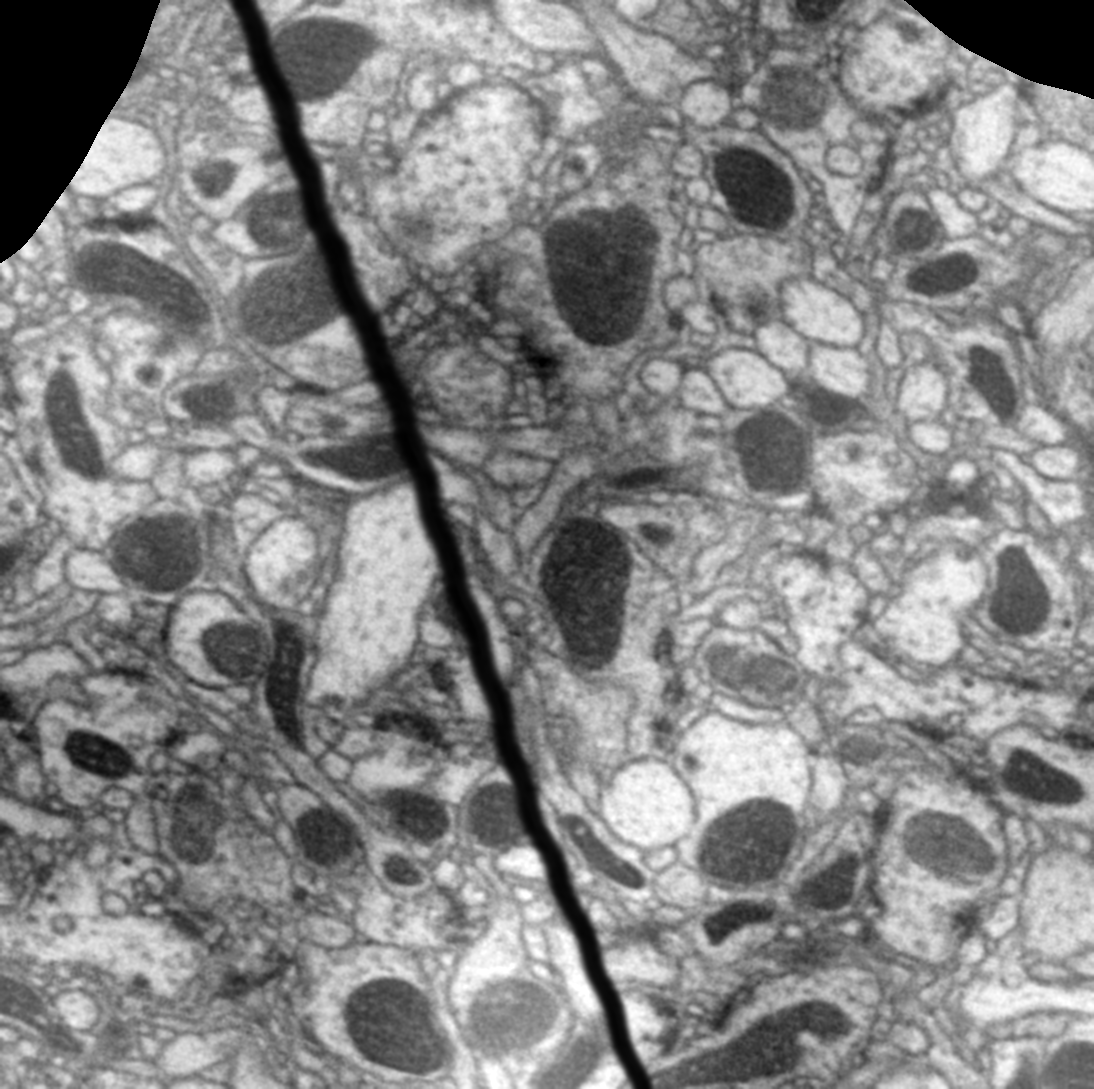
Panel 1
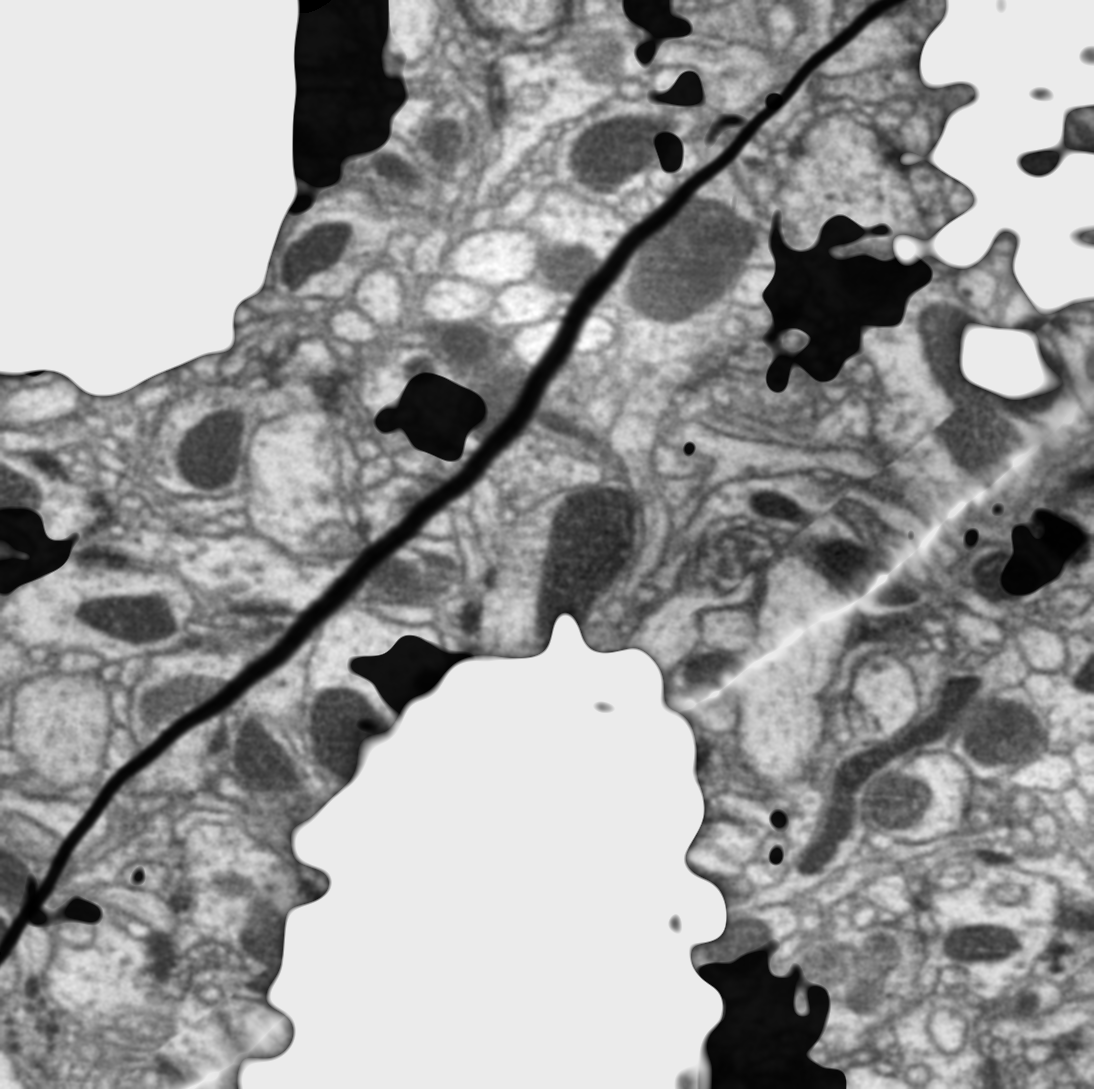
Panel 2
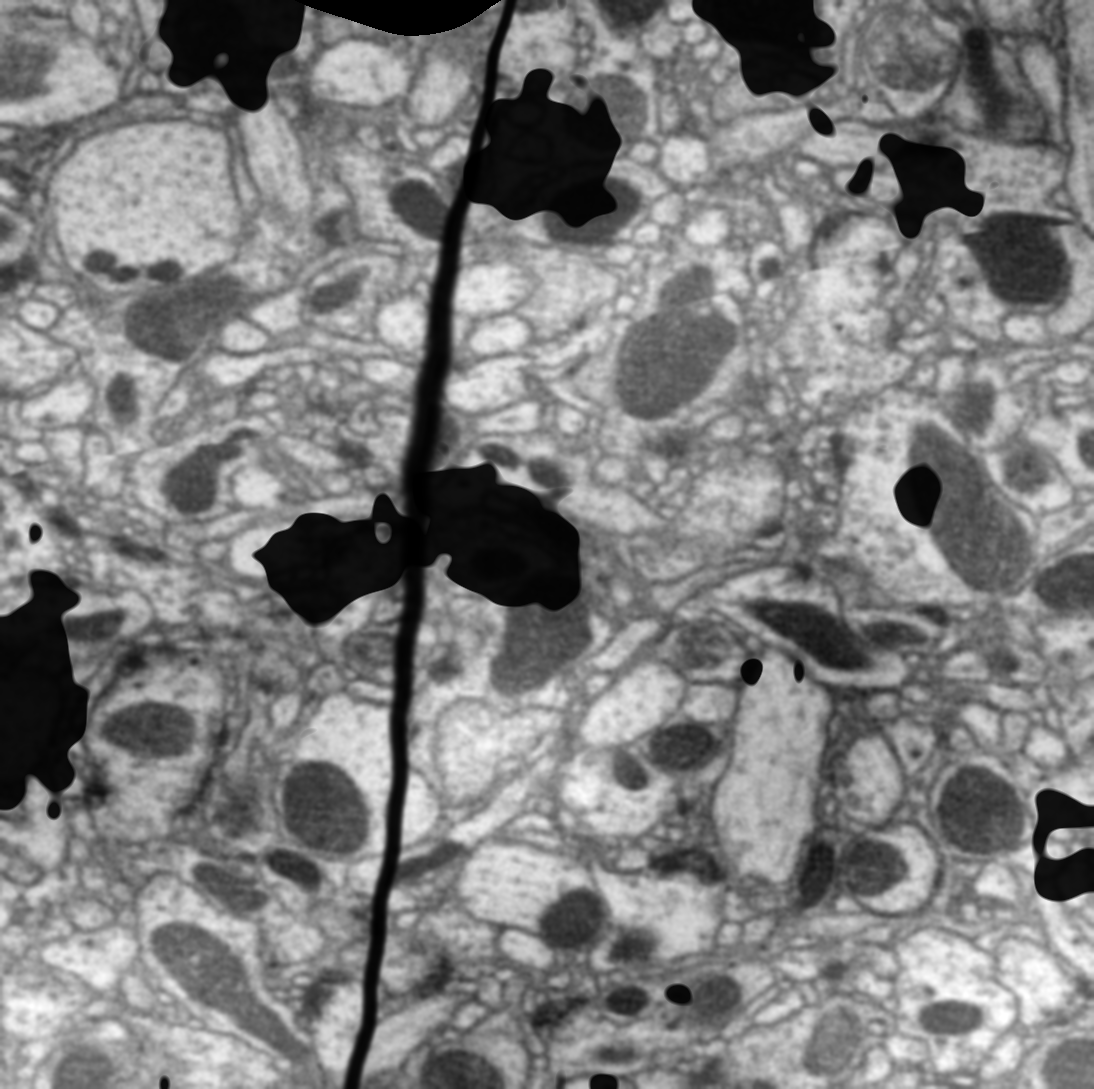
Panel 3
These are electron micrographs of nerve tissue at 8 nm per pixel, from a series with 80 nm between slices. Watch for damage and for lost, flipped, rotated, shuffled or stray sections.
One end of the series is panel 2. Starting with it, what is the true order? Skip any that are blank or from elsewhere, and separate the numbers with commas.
2, 1, 3

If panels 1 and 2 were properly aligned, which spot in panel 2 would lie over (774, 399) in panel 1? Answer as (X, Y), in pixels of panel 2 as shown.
(521, 353)

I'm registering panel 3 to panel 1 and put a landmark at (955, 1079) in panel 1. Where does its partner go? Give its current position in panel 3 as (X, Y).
(36, 938)

